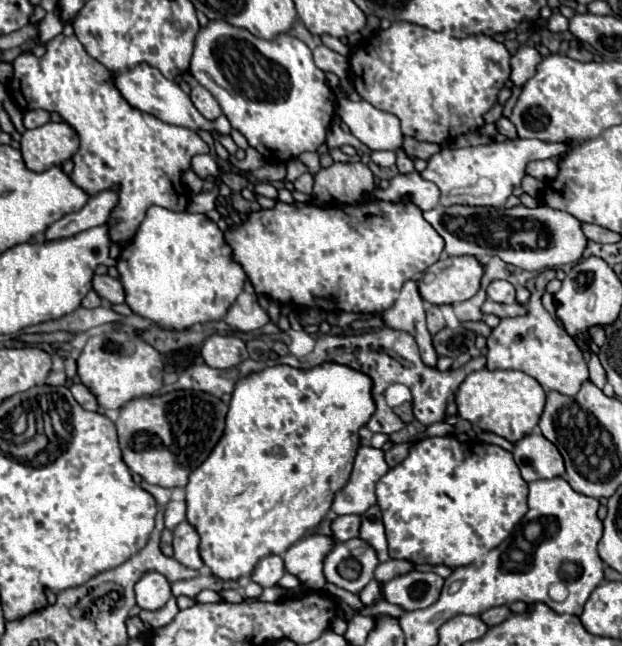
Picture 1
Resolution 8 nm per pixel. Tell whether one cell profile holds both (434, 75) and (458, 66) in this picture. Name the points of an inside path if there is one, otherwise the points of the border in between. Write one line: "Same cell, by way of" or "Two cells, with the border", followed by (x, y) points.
Same cell, by way of (444, 66)

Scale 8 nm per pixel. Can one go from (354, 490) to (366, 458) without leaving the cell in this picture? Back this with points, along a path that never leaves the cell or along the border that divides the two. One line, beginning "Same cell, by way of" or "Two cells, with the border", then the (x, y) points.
Same cell, by way of (367, 476)

